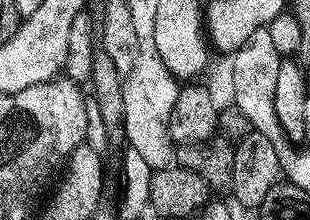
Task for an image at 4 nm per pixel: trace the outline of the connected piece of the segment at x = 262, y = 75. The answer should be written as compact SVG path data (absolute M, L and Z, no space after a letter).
M263 28L252 32L248 40L239 50L233 51L234 67L230 70L230 82L234 85L233 105L240 108L248 120L251 121L253 129L258 130L277 149L277 156L284 156L286 148L282 141L286 138L286 133L280 128L276 120L276 108L274 107L274 97L276 96L276 75L280 73L280 64L284 61L283 55L278 55L278 46L274 43L273 29Z

